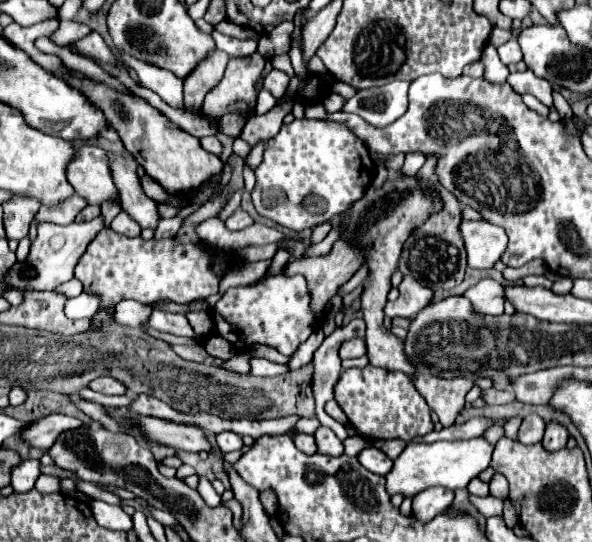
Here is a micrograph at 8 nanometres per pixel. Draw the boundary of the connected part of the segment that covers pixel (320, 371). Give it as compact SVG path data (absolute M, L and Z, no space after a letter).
M352 317L352 321L344 327L338 327L334 333L330 333L322 345L316 349L314 357L312 357L312 365L314 365L314 375L312 375L312 393L316 397L316 419L320 421L320 425L330 427L336 436L344 441L348 438L345 425L340 425L338 421L334 421L330 415L326 415L324 411L324 403L328 399L332 399L332 389L342 373L342 365L340 365L340 357L338 357L338 349L342 345L344 339L352 339L352 337L364 337L364 329L366 323L362 317Z

